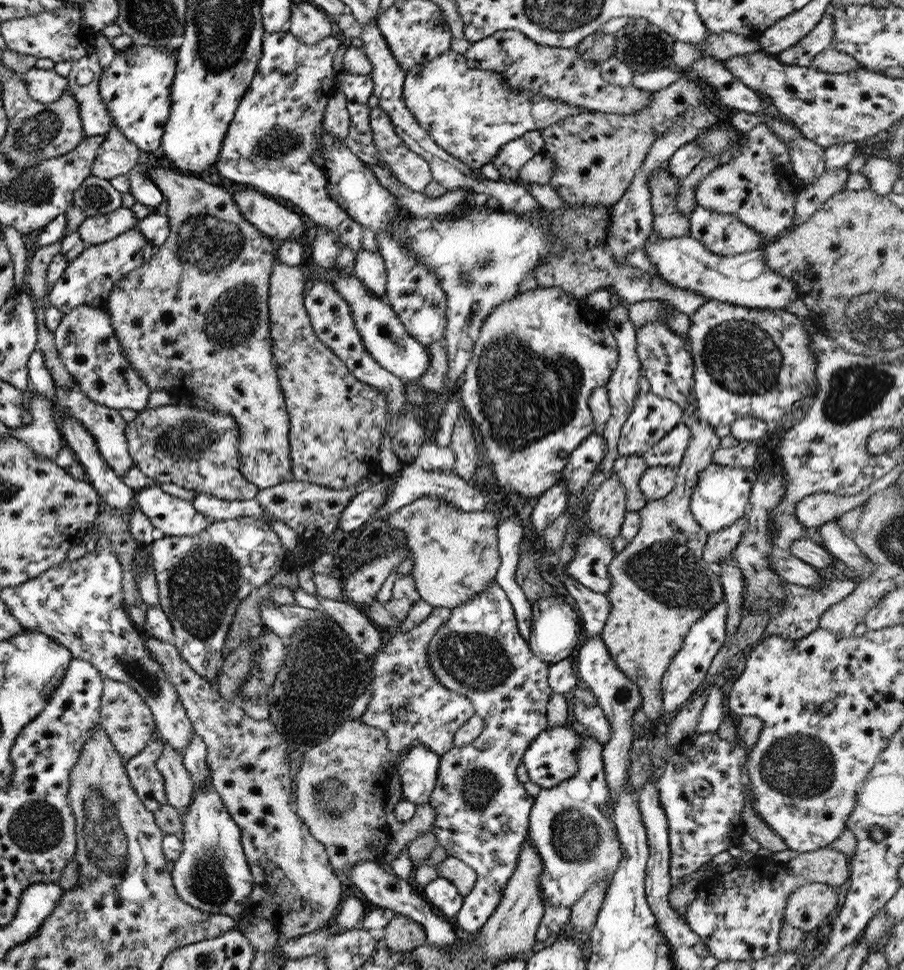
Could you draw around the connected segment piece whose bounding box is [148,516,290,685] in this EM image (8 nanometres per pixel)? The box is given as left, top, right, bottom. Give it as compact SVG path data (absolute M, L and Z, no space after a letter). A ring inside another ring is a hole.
M243 516L243 518L231 518L231 520L215 520L211 519L211 524L205 528L205 532L193 536L193 538L187 538L187 536L163 536L159 540L153 540L149 544L149 555L151 567L153 567L153 575L156 582L158 605L165 613L169 625L172 629L172 645L178 650L178 657L187 663L189 668L193 669L201 678L204 678L207 682L215 685L216 675L218 668L222 662L222 648L224 647L224 637L227 634L228 627L230 626L231 619L233 618L237 605L244 599L251 590L259 588L262 584L265 584L270 578L275 575L281 568L290 565L287 552L281 547L281 543L275 534L269 529L266 522L261 520L255 520L255 518L249 518L249 516Z

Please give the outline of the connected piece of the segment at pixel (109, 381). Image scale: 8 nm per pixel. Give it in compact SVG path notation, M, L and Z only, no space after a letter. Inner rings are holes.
M80 304L62 315L52 333L60 361L88 399L116 411L141 411L150 406L151 390L122 356L105 307Z

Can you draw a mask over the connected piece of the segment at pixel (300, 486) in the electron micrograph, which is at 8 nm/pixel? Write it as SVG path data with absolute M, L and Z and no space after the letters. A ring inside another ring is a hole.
M291 479L259 490L255 498L265 513L295 531L298 536L323 539L337 530L339 515L345 510L354 494L352 488L333 490Z

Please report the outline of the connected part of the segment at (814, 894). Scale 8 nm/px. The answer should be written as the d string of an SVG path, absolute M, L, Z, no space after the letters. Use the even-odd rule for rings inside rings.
M805 882L788 896L782 922L806 933L814 932L832 919L837 907L837 893L833 887Z

